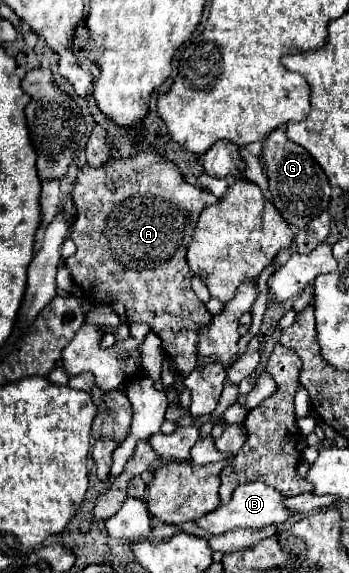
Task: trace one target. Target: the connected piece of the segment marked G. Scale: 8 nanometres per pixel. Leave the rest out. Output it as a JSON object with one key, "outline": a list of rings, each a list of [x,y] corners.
{"outline":[[[276,128],[266,140],[262,148],[264,168],[268,176],[268,190],[272,196],[272,204],[282,214],[282,218],[296,226],[304,228],[314,216],[322,214],[330,202],[330,184],[326,174],[318,166],[318,162],[298,144],[288,140],[284,128]]]}

